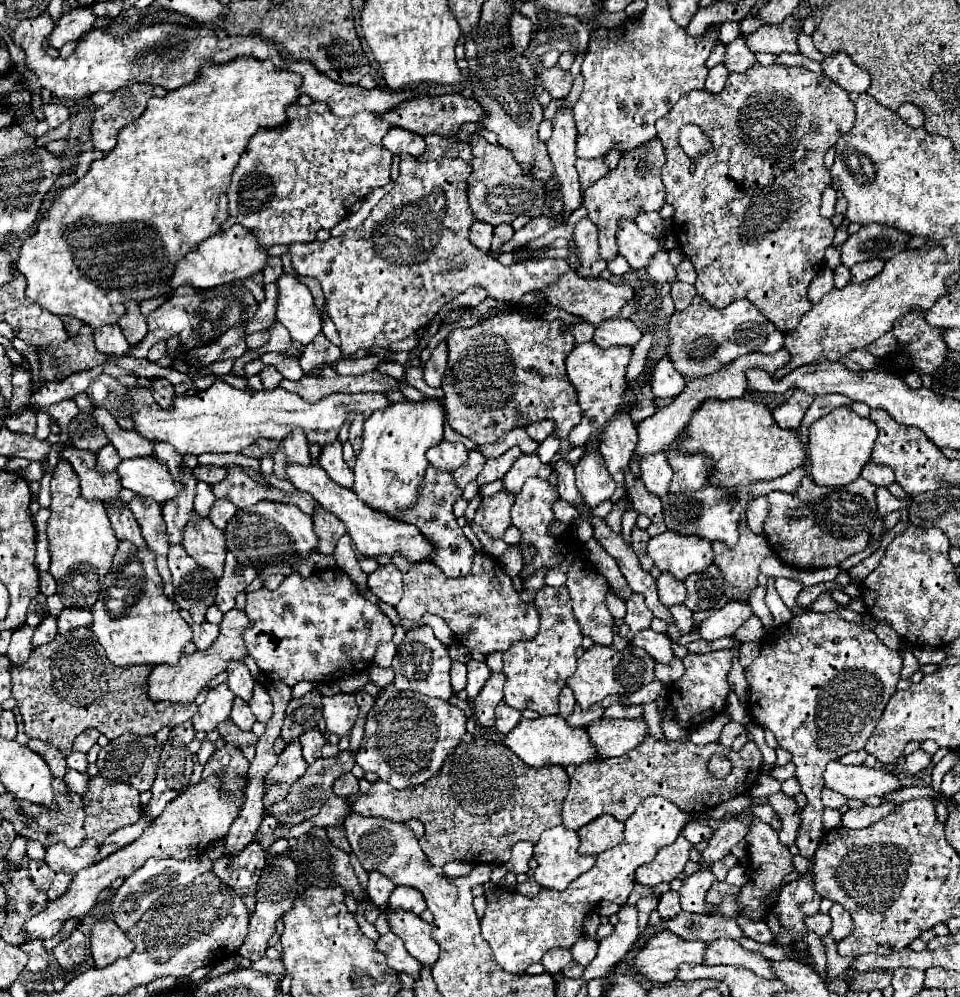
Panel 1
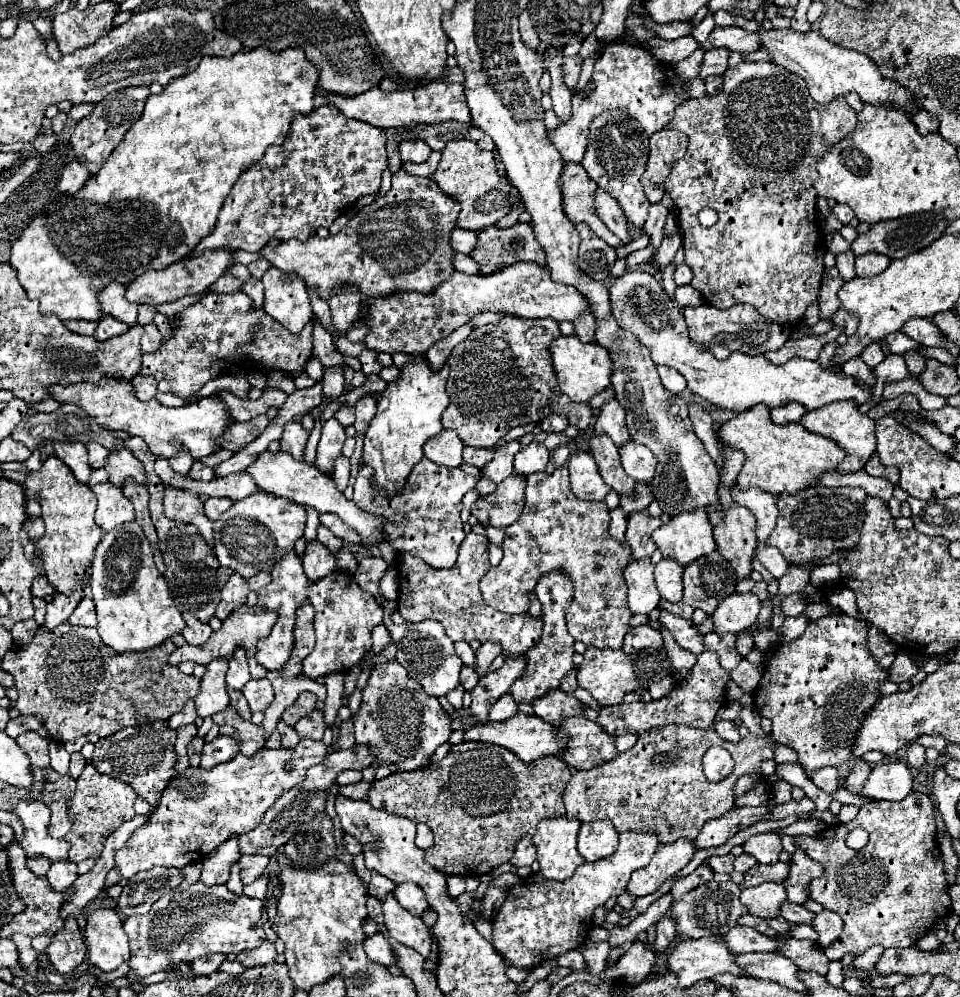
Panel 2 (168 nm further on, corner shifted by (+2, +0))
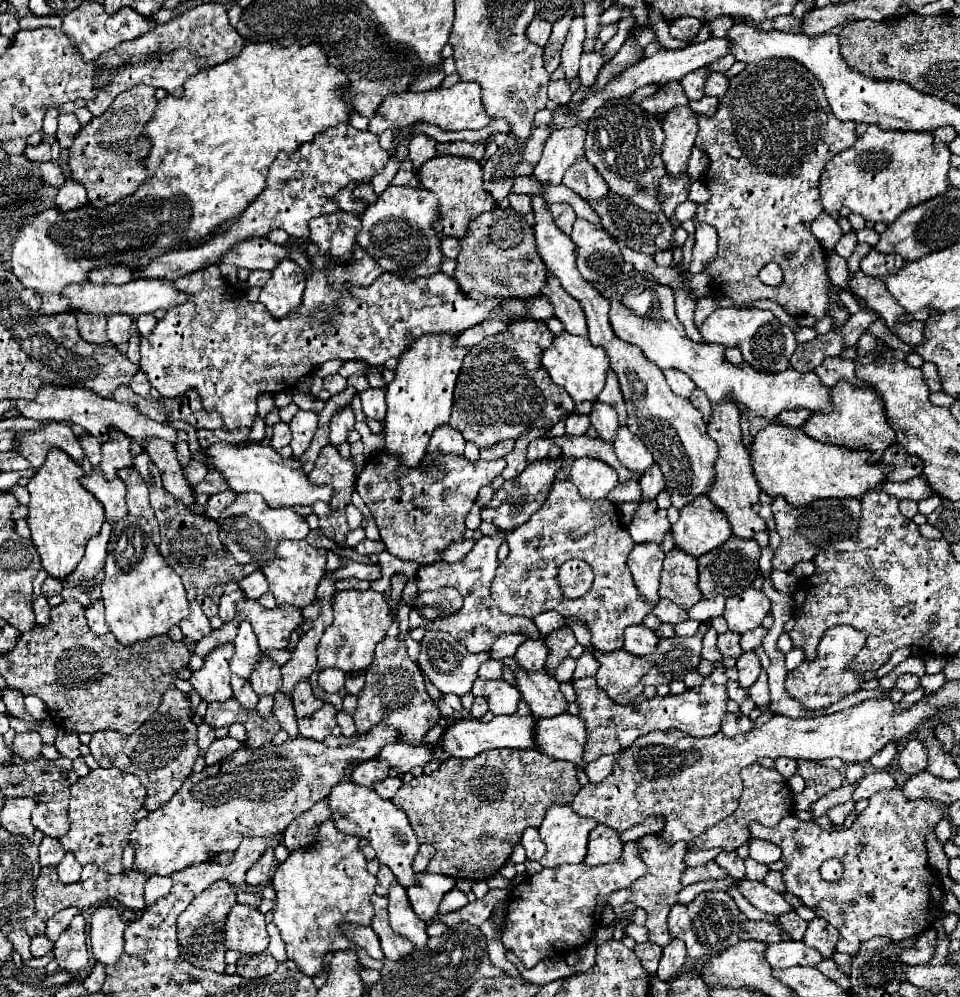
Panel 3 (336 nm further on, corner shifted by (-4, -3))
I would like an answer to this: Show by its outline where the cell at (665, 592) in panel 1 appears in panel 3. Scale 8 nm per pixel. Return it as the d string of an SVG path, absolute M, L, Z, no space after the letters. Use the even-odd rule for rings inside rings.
M674 547L664 557L660 575L660 597L666 597L680 605L684 611L694 607L702 599L698 589L698 559L682 553Z

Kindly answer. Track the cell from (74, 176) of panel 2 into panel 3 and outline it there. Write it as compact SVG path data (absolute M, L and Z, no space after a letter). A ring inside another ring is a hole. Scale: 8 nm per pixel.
M68 179L68 181L64 183L64 187L58 191L54 203L56 203L58 211L62 211L62 213L86 205L88 199L86 199L86 189L84 189L84 185L82 185L82 183L76 183L74 179Z

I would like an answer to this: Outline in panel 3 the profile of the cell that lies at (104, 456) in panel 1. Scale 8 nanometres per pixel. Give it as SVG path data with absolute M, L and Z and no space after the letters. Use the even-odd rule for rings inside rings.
M80 433L80 445L82 445L82 449L84 449L86 459L88 459L92 465L98 465L100 459L102 459L100 443L94 441L94 437L90 437L90 433Z

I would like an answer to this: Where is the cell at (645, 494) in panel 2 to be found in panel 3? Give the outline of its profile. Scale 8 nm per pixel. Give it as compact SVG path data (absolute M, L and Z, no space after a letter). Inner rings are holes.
M654 463L654 465L646 471L646 475L642 475L642 479L640 479L642 499L644 499L644 501L656 499L656 495L664 489L664 485L666 485L666 481L664 481L664 477L662 477L662 471L660 471L658 463Z

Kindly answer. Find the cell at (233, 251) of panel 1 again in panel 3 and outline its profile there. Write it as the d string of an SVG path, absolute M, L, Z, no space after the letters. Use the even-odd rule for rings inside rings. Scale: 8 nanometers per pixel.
M138 279L130 281L126 285L94 285L94 283L82 283L82 285L68 285L62 295L68 299L70 309L76 313L90 313L90 315L114 315L124 313L136 319L142 313L154 313L158 309L170 309L172 305L178 305L186 301L186 293L180 293L174 289L172 281L166 279Z

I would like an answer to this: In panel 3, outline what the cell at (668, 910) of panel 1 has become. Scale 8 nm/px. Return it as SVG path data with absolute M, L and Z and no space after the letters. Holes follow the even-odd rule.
M674 939L662 951L662 959L660 959L656 977L662 981L668 981L680 971L680 967L684 963L686 963L686 945L682 945L682 941Z

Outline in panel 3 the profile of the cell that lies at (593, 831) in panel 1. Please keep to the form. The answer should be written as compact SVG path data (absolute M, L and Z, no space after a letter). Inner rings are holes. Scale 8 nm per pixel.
M596 825L588 837L588 855L586 855L584 863L586 865L604 865L604 863L616 861L620 855L622 855L620 833L606 825Z

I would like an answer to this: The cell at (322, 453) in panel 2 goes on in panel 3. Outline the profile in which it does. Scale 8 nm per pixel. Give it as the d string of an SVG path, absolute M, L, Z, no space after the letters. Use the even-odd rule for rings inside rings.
M348 405L346 409L340 409L338 413L334 413L334 417L330 419L330 443L336 447L344 443L352 427L354 427L354 411Z

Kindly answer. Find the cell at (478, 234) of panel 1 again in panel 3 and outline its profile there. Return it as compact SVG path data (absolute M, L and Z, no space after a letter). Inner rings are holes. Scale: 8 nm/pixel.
M442 237L440 239L440 251L448 259L456 259L460 253L460 241L454 237Z

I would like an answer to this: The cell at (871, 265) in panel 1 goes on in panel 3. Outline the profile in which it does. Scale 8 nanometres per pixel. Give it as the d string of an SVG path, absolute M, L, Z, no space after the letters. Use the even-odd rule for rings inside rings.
M872 249L862 261L860 261L860 269L870 275L870 277L884 277L890 273L898 273L898 269L902 269L906 261L898 255L884 255L876 249Z

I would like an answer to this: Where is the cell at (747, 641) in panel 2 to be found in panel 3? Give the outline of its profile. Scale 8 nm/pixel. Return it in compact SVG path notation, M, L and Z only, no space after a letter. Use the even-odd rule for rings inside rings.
M746 651L746 653L742 653L738 657L736 669L738 669L738 685L742 689L750 689L750 685L754 685L754 681L758 679L762 667L760 667L760 661L758 661L756 653L754 651Z

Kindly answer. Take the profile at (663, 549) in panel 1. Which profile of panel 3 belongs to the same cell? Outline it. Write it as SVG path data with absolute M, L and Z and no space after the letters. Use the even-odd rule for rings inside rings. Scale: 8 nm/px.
M698 497L680 511L680 519L672 525L674 543L692 557L700 557L722 545L732 533L726 515L708 499Z

